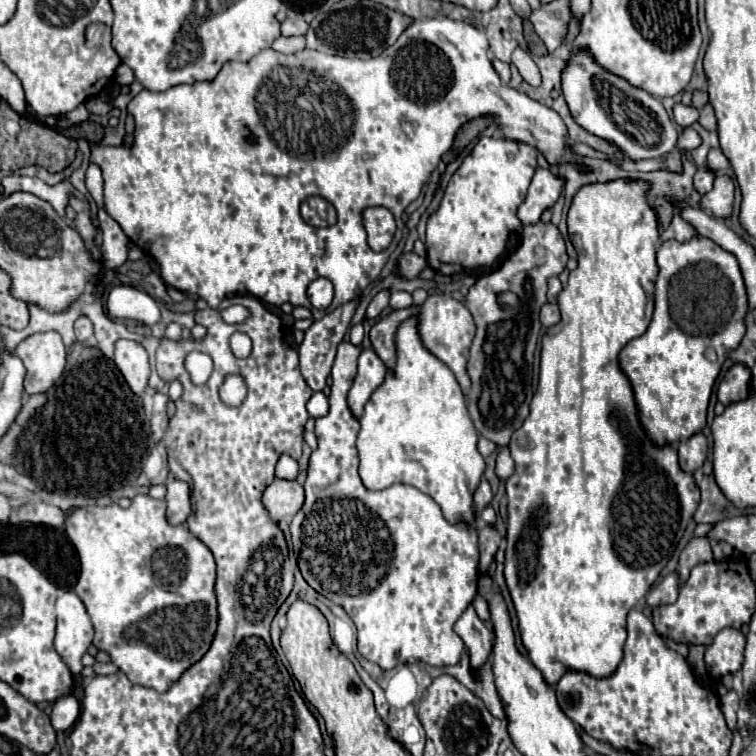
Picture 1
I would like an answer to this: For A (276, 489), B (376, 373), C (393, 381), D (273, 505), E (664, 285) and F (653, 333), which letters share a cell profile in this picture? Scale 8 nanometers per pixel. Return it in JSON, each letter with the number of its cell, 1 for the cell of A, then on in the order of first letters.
{"A":1,"B":2,"C":3,"D":1,"E":4,"F":4}

